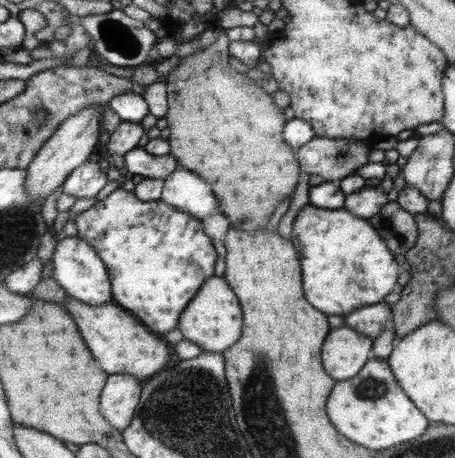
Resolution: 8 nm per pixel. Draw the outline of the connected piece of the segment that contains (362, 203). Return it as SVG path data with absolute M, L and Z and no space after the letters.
M369 182L363 190L347 195L347 199L344 200L344 208L358 217L370 219L379 214L381 208L389 202L387 198L388 194L378 187L378 183Z

